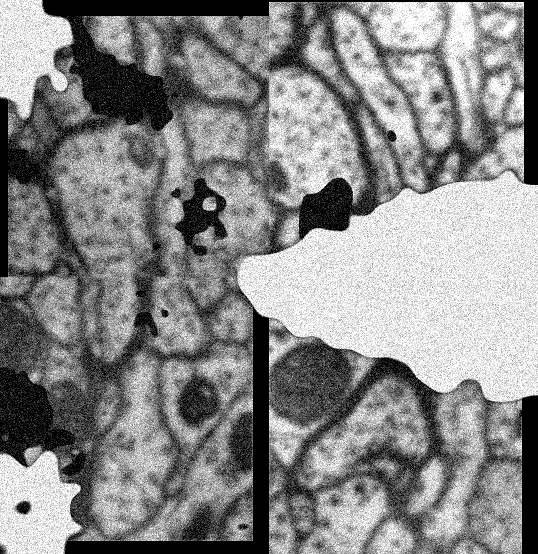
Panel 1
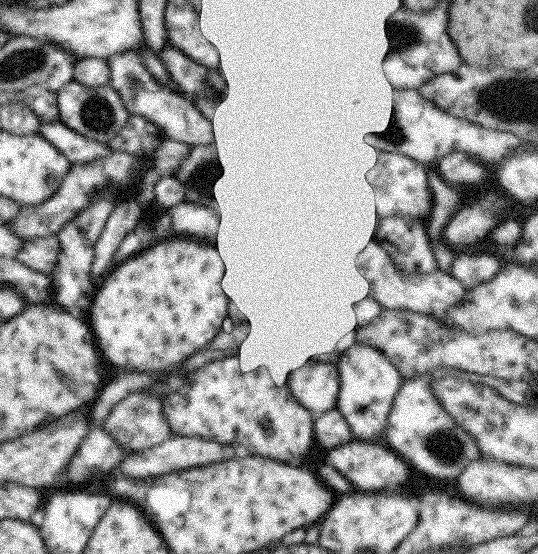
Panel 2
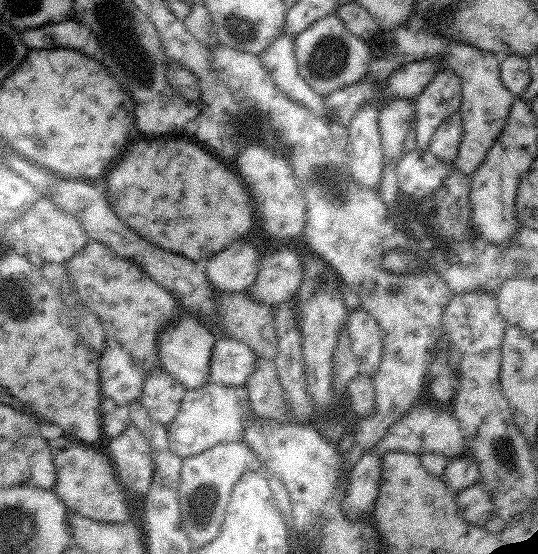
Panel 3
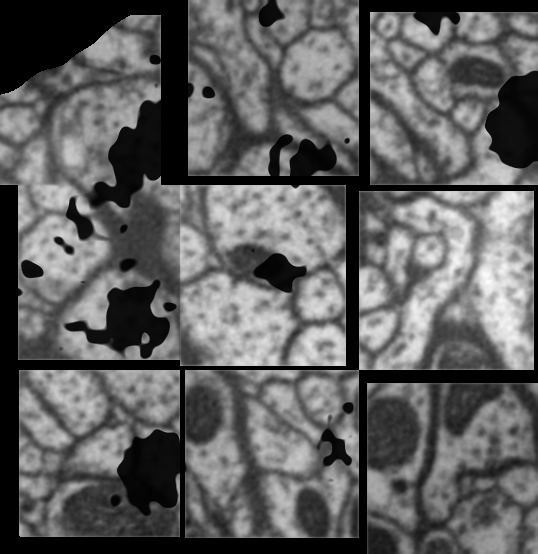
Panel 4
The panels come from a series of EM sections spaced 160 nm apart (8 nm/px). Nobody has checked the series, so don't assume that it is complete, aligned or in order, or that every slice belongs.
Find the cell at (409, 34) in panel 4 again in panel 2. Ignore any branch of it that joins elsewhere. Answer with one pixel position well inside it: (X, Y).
(77, 150)

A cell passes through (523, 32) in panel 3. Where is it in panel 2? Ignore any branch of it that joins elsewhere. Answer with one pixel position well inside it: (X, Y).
(104, 21)

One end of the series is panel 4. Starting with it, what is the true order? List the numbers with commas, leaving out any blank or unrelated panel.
4, 1, 2, 3

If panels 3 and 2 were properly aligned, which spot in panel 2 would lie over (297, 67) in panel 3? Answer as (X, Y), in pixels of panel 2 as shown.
(99, 151)

